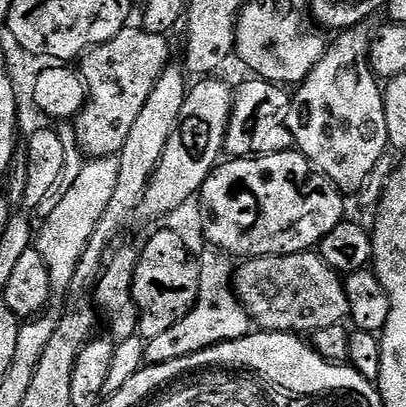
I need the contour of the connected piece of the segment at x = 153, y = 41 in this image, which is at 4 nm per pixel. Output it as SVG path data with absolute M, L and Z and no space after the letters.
M128 26L120 30L109 42L90 49L82 57L81 75L87 85L85 103L74 117L75 140L84 157L100 160L106 156L118 156L129 138L129 129L137 122L157 78L172 63L171 48L167 36L149 34L142 26Z

